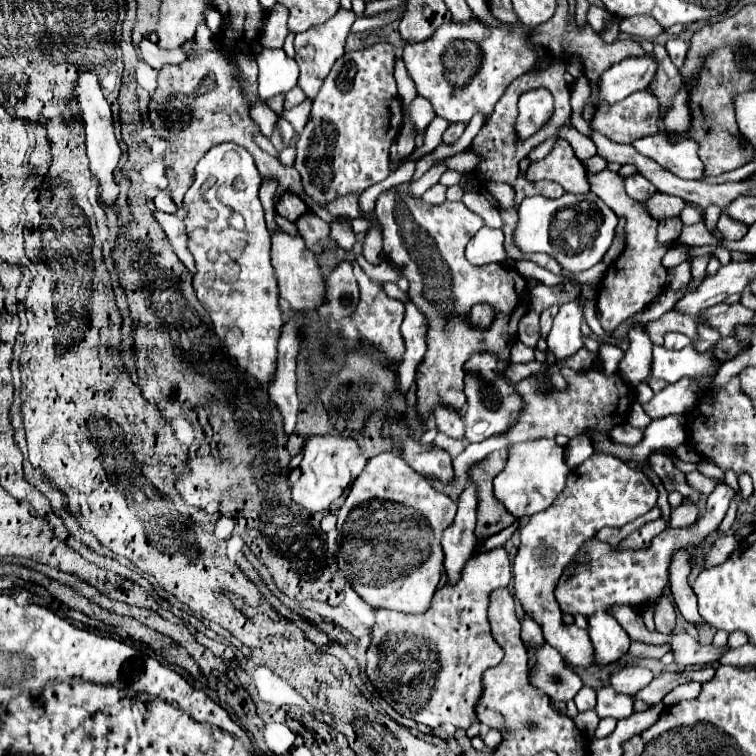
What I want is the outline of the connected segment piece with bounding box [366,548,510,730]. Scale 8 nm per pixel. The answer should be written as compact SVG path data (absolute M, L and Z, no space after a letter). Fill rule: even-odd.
M504 548L482 552L472 562L464 566L462 582L454 586L440 588L428 610L420 614L406 614L398 610L376 610L376 622L372 628L372 642L366 650L366 676L380 692L380 696L400 714L422 722L426 726L438 728L442 724L454 724L458 728L468 728L476 710L476 700L482 690L482 672L488 666L494 666L502 660L502 650L492 642L488 630L488 596L498 586L510 582L510 562ZM442 672L442 680L436 680L436 674Z

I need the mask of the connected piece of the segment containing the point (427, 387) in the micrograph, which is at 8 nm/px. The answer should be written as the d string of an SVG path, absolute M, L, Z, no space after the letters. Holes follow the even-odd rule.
M394 188L382 192L376 200L374 208L378 220L382 222L382 242L384 242L384 254L388 260L392 260L398 266L406 268L406 280L410 282L410 298L422 310L430 320L430 332L428 332L428 350L424 354L424 360L420 362L420 376L418 376L418 416L428 422L436 410L438 404L448 404L456 410L462 410L466 406L464 396L464 362L478 350L494 350L496 354L502 354L502 362L506 354L510 354L510 348L516 338L516 326L520 318L528 312L528 284L524 276L520 276L514 268L506 264L482 264L474 266L466 260L464 248L468 240L484 226L484 220L468 210L464 202L442 202L442 204L428 204L422 198L412 198L402 192L396 192ZM476 302L490 302L496 308L496 320L492 328L488 330L474 330L468 328L462 320L462 314L466 314Z

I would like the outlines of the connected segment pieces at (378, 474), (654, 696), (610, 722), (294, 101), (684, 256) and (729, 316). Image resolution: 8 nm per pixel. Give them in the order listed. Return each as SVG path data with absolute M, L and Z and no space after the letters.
M382 452L370 458L338 512L338 560L344 576L350 578L350 586L376 606L428 606L444 570L444 552L440 552L442 534L454 522L454 516L456 502L420 482L420 476L404 466L398 454Z
M686 670L686 672L664 672L660 676L656 676L644 690L640 690L634 700L642 698L646 700L648 704L656 704L660 702L672 688L676 688L678 684L684 684L684 682L690 682L694 680L694 672Z
M602 718L594 732L594 738L606 738L614 732L614 728L616 728L616 718Z
M294 86L288 94L284 94L284 106L286 106L288 110L294 108L294 106L298 106L302 100L304 100L304 92L302 92L298 86Z
M678 244L678 246L674 246L666 256L664 256L664 266L666 268L674 268L674 266L678 266L680 262L686 262L688 260L688 256L690 256L690 250L692 250L692 246L688 246L688 244Z
M722 302L722 304L716 304L706 310L706 316L712 318L710 320L712 326L716 326L722 336L728 336L736 324L749 323L752 320L752 314L754 314L754 310L746 308L742 302L734 302L734 304Z

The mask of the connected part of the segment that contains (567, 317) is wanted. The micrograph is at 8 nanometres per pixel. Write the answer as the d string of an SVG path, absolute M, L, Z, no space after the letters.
M576 300L562 304L560 312L554 318L554 326L548 334L548 346L554 352L556 360L564 360L582 348L580 326L582 326L582 306Z

